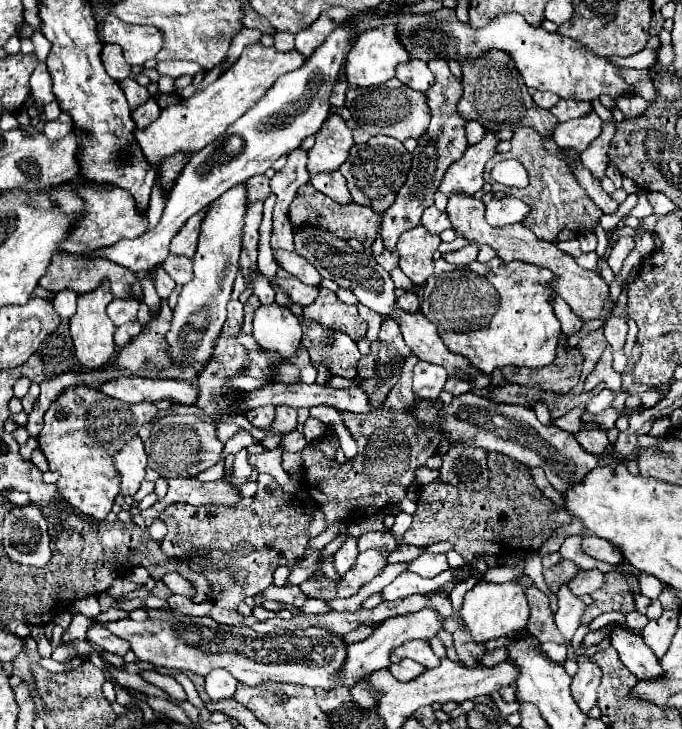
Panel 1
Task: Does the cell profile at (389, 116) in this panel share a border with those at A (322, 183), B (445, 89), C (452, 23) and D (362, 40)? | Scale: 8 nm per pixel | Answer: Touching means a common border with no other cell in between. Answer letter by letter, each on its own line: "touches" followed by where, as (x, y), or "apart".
A: apart
B: touches (429, 112)
C: apart
D: touches (371, 85)

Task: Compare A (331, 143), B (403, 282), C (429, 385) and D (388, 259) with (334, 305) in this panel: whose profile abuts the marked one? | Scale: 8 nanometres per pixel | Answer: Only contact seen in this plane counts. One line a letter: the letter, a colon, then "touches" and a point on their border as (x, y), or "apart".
A: apart
B: apart
C: apart
D: apart

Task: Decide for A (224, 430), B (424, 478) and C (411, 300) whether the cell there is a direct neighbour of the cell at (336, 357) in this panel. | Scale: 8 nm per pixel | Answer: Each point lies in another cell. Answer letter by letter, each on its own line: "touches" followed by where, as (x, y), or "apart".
A: apart
B: apart
C: apart

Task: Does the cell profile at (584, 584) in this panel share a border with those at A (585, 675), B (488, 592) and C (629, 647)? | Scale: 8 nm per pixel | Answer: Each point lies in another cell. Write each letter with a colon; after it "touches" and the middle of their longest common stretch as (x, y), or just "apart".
A: apart
B: apart
C: apart

